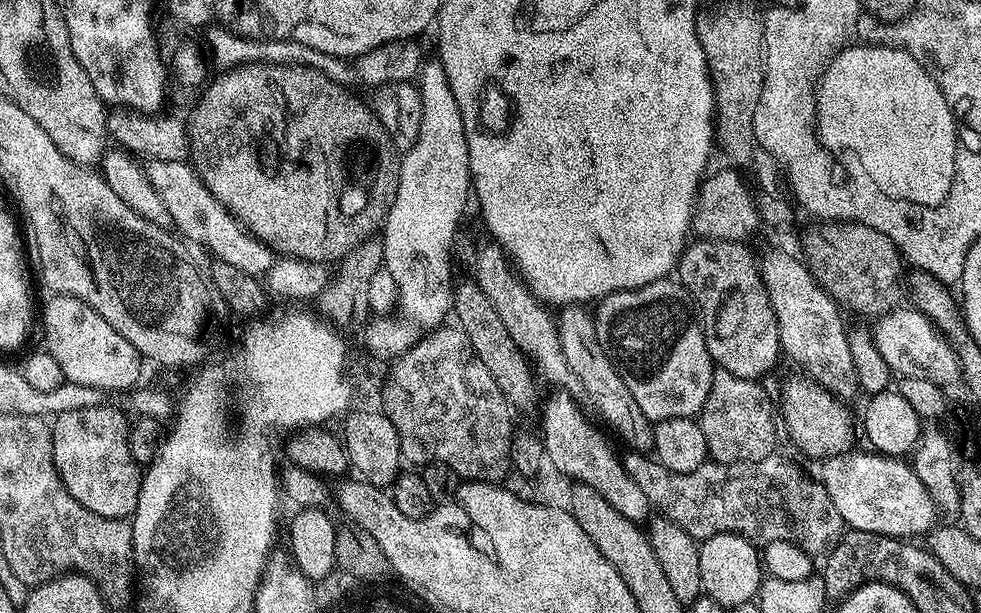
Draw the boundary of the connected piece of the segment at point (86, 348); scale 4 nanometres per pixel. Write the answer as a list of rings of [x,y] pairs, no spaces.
[[[53,295],[51,299],[52,301],[44,308],[43,347],[52,355],[54,362],[62,366],[64,379],[78,382],[82,386],[100,388],[106,394],[131,389],[139,381],[136,379],[140,376],[140,364],[142,365],[142,357],[136,348],[130,346],[130,342],[126,342],[126,338],[122,338],[122,334],[118,334],[118,330],[114,330],[114,326],[110,326],[106,318],[102,318],[102,314],[86,306],[86,302],[73,296]]]

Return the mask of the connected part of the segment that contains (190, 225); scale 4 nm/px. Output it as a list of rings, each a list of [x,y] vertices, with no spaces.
[[[183,160],[169,164],[152,162],[147,165],[146,171],[150,184],[158,190],[162,202],[166,202],[166,206],[170,209],[172,228],[185,241],[193,240],[194,243],[209,248],[215,259],[230,262],[230,266],[235,266],[238,270],[246,270],[246,274],[251,276],[260,278],[271,270],[274,263],[272,248],[253,235],[236,216],[228,211],[228,207],[205,186],[191,163]]]

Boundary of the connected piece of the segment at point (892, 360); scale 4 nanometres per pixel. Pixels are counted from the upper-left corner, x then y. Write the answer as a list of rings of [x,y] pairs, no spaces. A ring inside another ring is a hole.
[[[901,306],[879,317],[874,324],[874,335],[882,358],[886,358],[886,366],[897,377],[926,378],[926,382],[941,386],[961,383],[960,359],[956,349],[948,337],[930,322],[930,318],[916,308]]]

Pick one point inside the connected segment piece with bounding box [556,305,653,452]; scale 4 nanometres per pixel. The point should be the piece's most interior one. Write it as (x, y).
(602, 385)

